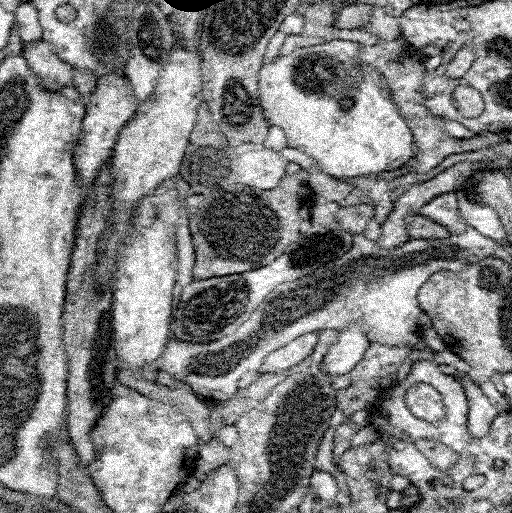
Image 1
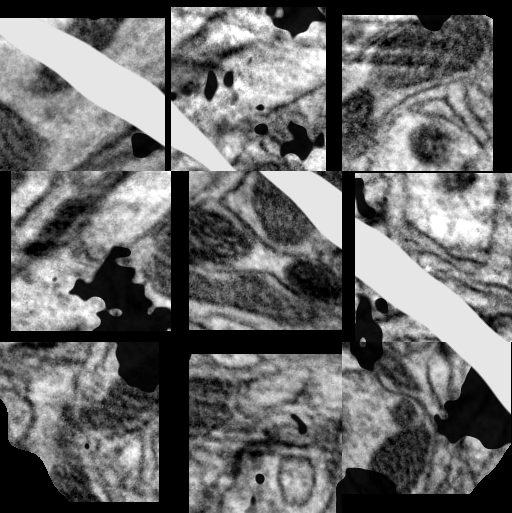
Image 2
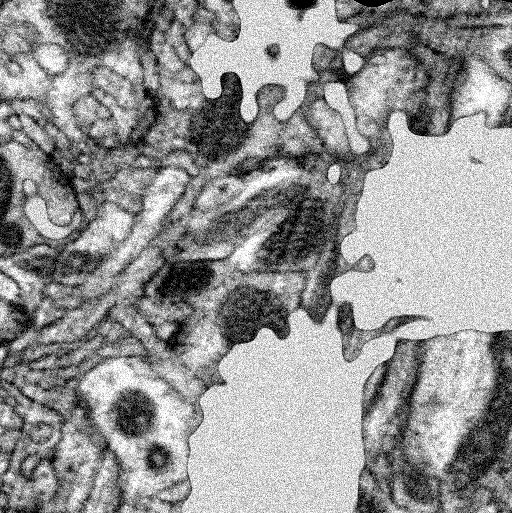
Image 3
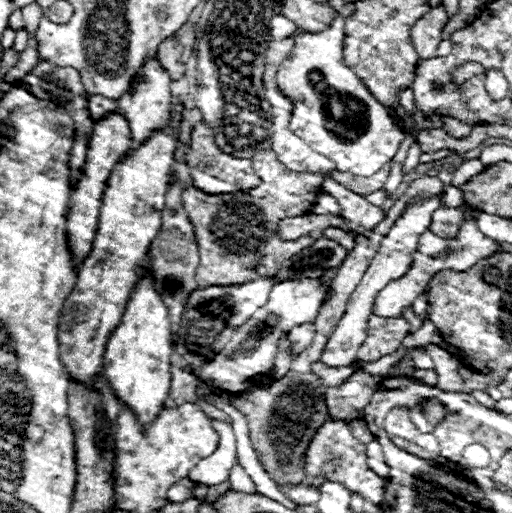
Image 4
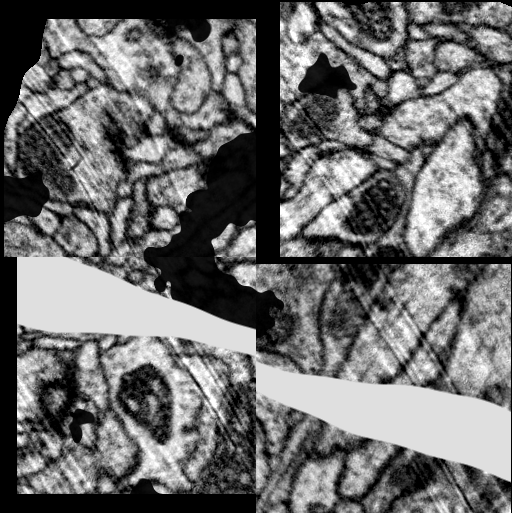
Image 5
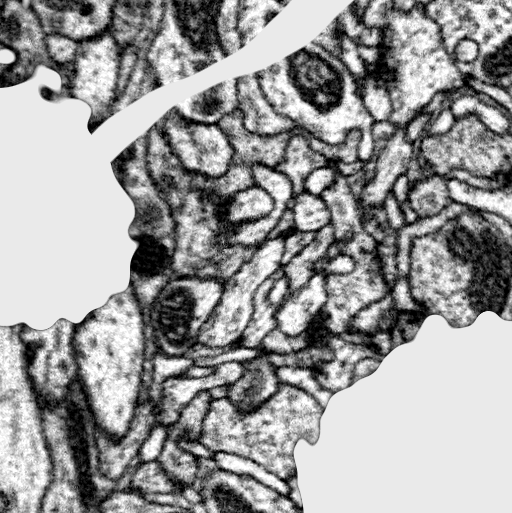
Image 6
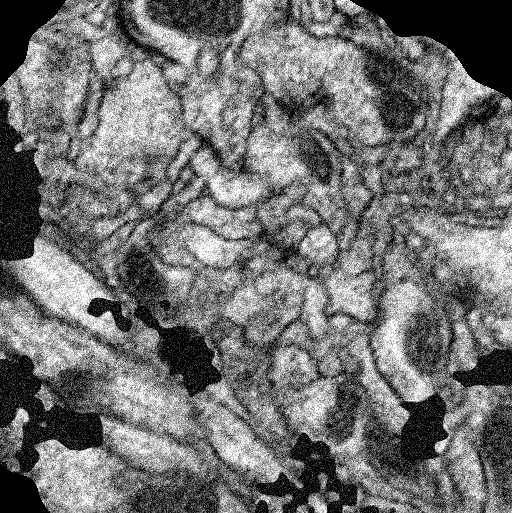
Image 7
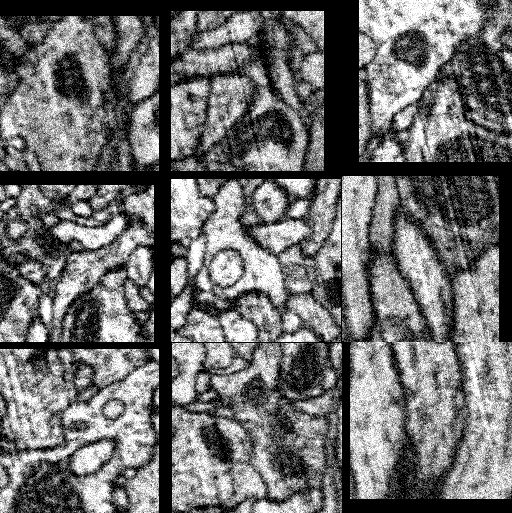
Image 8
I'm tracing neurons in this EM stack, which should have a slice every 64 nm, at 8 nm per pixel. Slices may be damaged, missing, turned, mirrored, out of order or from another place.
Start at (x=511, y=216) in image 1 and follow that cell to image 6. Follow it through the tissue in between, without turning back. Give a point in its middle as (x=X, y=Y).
(x=471, y=146)

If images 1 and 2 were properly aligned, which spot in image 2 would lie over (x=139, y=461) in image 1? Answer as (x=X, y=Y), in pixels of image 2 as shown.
(x=39, y=302)

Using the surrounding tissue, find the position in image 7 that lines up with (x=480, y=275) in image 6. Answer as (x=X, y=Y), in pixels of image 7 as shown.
(x=387, y=83)

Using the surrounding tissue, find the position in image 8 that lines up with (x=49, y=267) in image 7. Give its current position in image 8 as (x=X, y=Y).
(x=369, y=420)

